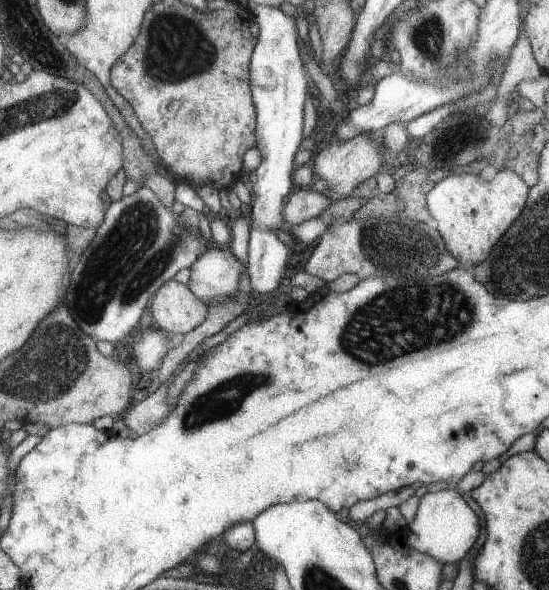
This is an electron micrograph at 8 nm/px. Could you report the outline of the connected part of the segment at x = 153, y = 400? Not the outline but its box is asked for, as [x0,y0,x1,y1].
[121,384,171,435]

